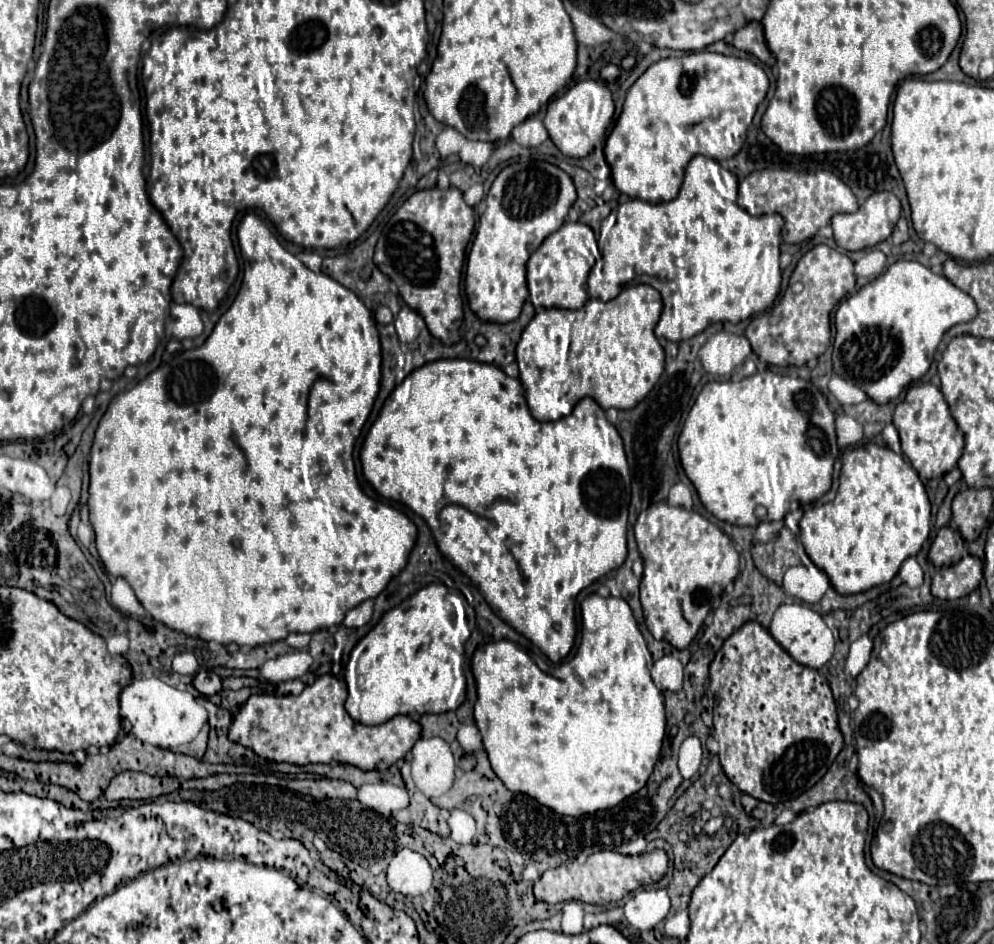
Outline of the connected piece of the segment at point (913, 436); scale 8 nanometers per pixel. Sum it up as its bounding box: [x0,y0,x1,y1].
[893,382,965,478]

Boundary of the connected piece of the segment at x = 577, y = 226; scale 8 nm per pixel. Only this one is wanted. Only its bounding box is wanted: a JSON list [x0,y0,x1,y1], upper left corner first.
[527,222,601,308]

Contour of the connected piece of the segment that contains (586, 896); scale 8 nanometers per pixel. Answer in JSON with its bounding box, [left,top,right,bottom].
[535,850,669,906]

